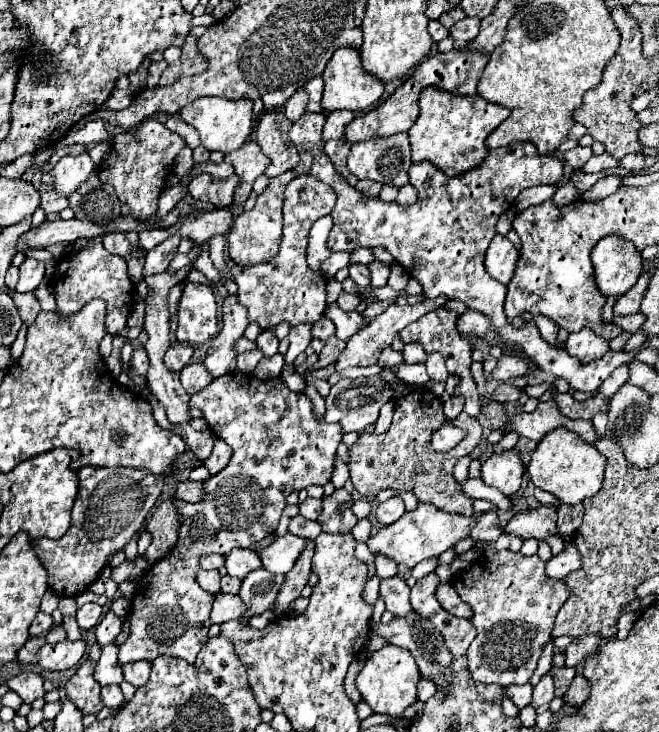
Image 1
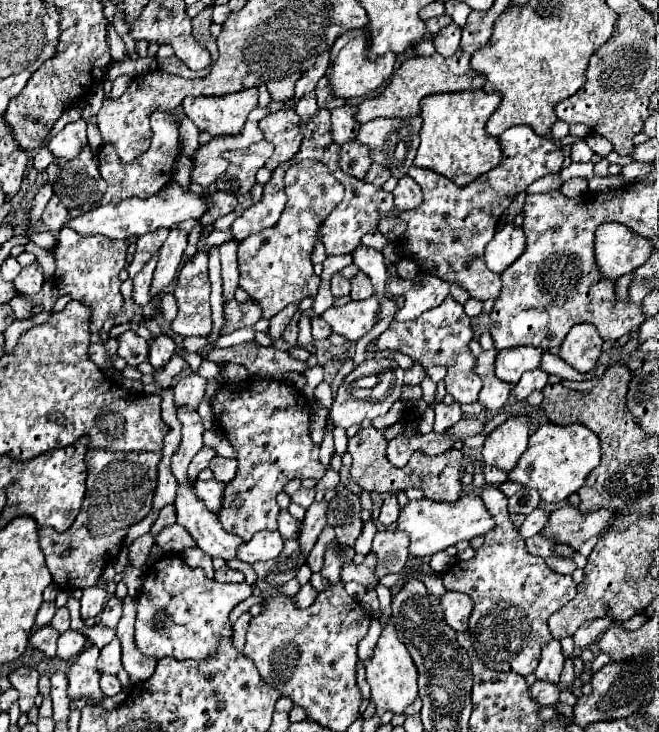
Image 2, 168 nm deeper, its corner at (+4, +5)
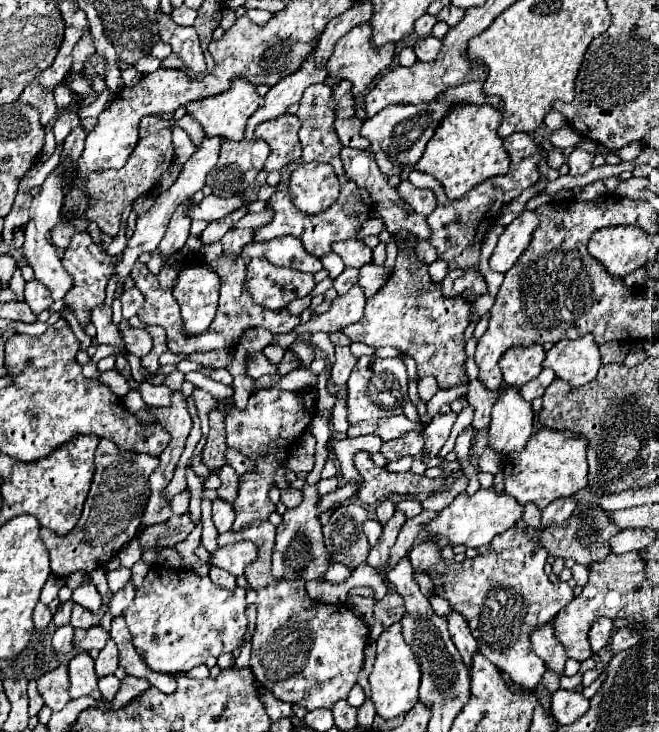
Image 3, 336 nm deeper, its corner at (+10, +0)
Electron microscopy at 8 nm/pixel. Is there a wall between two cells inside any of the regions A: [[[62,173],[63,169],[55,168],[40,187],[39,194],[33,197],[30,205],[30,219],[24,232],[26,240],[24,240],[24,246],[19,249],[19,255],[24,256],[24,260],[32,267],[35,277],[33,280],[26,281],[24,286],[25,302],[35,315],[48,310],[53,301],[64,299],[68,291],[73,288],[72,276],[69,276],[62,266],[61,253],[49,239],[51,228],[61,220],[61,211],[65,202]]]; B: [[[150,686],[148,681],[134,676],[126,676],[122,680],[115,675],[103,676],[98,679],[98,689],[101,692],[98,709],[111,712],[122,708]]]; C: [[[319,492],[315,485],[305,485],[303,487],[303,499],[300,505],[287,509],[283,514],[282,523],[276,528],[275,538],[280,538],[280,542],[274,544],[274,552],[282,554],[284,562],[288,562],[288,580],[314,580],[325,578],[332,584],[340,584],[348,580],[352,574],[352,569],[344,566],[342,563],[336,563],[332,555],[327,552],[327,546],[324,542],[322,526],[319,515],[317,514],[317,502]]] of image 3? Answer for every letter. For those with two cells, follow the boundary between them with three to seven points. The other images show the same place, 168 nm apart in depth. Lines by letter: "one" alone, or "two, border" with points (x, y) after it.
A: two, border (35, 279), (49, 291), (53, 300)
B: two, border (121, 680), (113, 698), (109, 701), (100, 699)
C: one

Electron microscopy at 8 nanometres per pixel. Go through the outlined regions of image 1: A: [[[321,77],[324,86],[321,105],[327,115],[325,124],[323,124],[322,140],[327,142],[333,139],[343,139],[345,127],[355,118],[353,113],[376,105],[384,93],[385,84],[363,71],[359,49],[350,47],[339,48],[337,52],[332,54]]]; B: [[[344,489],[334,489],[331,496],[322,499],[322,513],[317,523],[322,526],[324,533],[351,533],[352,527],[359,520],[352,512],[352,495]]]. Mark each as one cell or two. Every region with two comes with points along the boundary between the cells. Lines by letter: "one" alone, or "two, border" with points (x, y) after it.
A: two, border (353, 112), (348, 109), (338, 109), (329, 111), (326, 114)
B: one

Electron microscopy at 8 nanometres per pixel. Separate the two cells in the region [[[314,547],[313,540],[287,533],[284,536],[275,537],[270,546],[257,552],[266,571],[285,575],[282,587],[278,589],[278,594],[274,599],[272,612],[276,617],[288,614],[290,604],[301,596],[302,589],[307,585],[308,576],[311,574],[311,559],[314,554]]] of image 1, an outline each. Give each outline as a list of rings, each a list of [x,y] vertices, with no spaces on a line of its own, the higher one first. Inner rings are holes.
[[[294,534],[275,537],[275,540],[257,552],[262,560],[263,568],[274,574],[286,575],[297,564],[298,558],[309,545],[309,538]]]
[[[309,539],[309,545],[302,551],[297,564],[294,564],[285,575],[282,587],[274,599],[272,612],[276,617],[288,614],[290,604],[301,596],[302,589],[307,585],[308,576],[311,574],[311,559],[314,554],[315,543]]]

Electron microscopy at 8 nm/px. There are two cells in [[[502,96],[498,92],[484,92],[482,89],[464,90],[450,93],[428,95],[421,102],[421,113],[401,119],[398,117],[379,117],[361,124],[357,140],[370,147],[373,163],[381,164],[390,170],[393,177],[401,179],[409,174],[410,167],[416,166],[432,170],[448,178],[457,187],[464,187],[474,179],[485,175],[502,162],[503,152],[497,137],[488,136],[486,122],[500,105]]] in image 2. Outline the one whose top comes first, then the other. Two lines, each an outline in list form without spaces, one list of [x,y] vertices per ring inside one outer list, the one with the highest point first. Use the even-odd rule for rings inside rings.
[[[482,89],[464,90],[428,95],[421,102],[422,128],[420,145],[413,166],[432,170],[448,178],[457,187],[464,187],[474,179],[485,175],[502,162],[503,152],[497,137],[488,136],[486,122],[500,105],[502,96],[498,92],[484,92]]]
[[[416,115],[401,119],[398,117],[379,117],[367,123],[361,124],[357,140],[370,147],[373,163],[381,164],[390,170],[393,177],[401,179],[409,174],[410,167],[413,167],[414,158],[420,145],[420,134],[422,128],[422,116]]]

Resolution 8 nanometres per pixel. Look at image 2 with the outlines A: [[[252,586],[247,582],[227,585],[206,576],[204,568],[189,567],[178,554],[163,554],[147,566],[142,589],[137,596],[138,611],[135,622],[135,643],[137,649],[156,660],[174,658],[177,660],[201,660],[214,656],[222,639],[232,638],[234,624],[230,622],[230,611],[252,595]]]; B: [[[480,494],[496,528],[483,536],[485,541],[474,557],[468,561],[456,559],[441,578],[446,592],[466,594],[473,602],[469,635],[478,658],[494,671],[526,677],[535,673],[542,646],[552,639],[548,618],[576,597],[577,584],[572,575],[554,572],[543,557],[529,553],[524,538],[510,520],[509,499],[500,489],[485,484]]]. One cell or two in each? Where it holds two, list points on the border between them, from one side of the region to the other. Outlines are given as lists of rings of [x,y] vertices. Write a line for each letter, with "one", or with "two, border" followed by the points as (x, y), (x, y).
A: one
B: one

